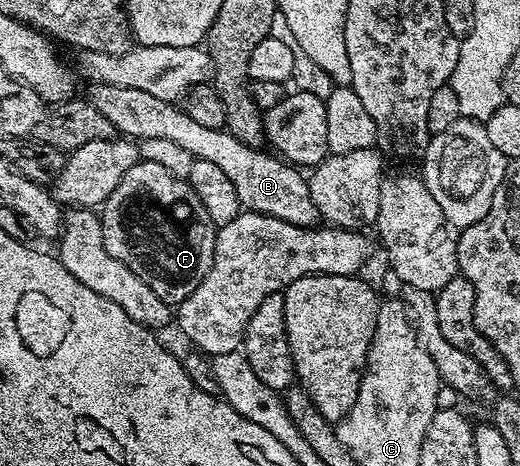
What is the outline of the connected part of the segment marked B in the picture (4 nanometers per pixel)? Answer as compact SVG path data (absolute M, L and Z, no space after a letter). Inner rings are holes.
M92 83L89 88L86 92L88 102L110 120L110 125L114 125L121 136L133 141L150 137L166 138L166 141L175 141L186 149L193 159L218 165L218 169L222 169L222 173L226 173L234 184L234 193L238 193L243 210L278 217L299 227L317 226L320 214L310 197L308 180L293 164L275 154L267 155L267 150L248 147L227 129L206 129L206 125L198 125L198 121L192 120L176 103L162 101L162 97L154 97L143 89L122 89L118 85L105 83Z

